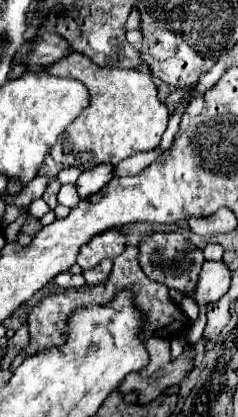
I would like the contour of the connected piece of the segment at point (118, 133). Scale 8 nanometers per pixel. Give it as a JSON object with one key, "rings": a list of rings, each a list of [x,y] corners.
{"rings":[[[72,52],[68,58],[44,70],[52,76],[80,80],[90,92],[90,106],[64,130],[50,152],[56,162],[88,170],[100,162],[118,164],[134,152],[146,152],[160,144],[170,110],[158,100],[156,82],[148,70],[100,68],[78,52]]]}

